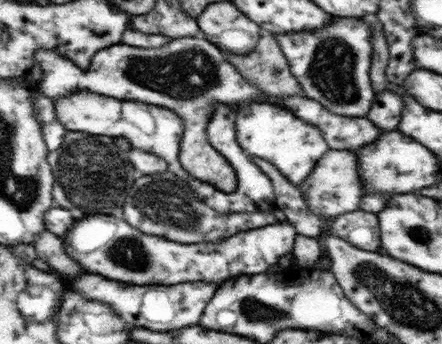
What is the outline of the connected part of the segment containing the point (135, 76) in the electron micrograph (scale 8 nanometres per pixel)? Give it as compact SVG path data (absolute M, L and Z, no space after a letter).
M180 37L158 48L138 48L120 42L98 50L86 69L54 49L42 47L35 52L29 75L34 88L52 100L64 98L72 91L92 91L118 100L174 109L187 126L179 155L183 168L198 180L208 181L226 193L236 190L237 177L230 162L207 141L207 124L220 104L254 104L258 98L260 102L272 102L272 98L276 98L244 79L222 50L200 38Z

